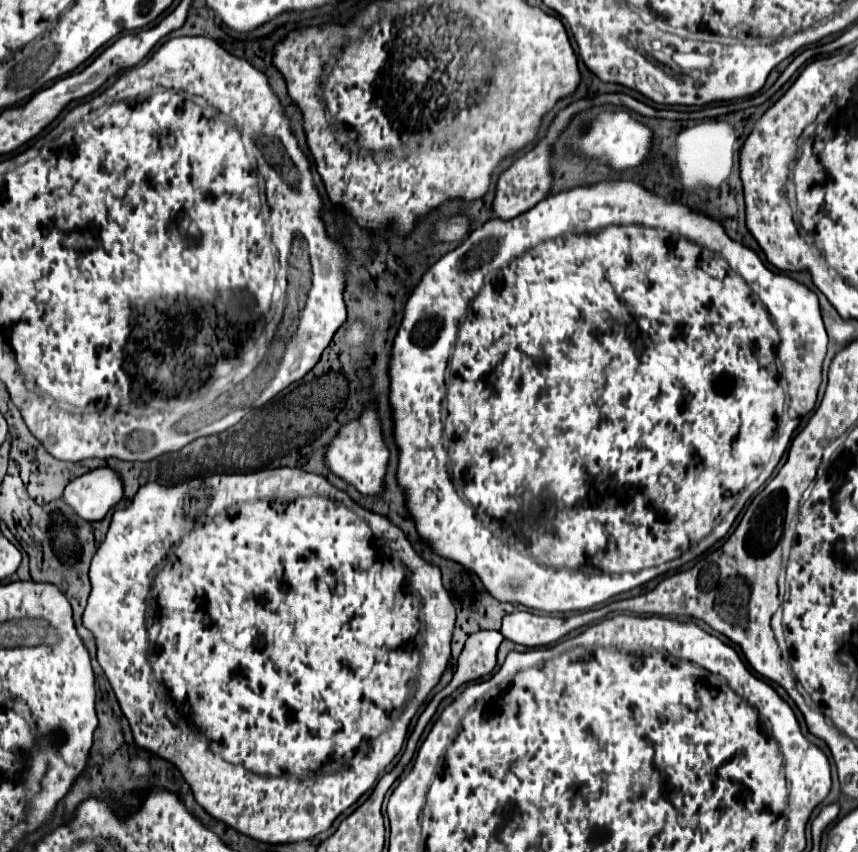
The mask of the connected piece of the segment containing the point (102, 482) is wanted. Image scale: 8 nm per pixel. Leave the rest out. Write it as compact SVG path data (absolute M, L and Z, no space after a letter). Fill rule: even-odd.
M98 468L72 480L62 498L80 518L96 522L122 498L122 482L114 470Z

